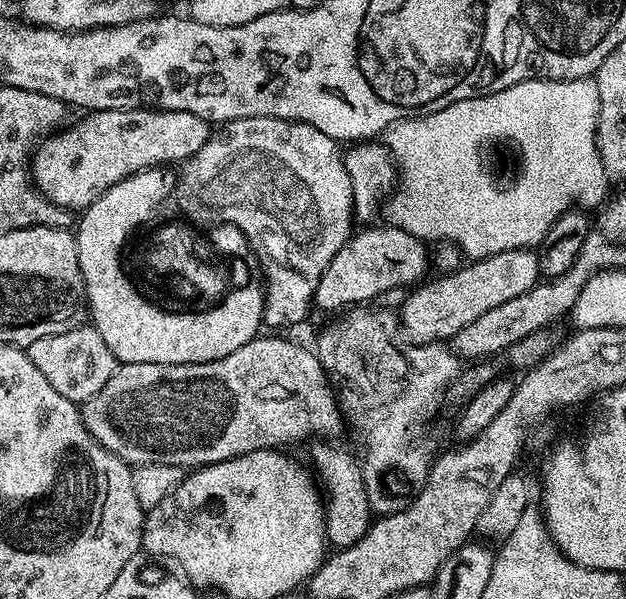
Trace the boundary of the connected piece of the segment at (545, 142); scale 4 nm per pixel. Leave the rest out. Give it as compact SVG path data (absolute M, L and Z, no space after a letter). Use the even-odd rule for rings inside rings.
M582 76L576 80L517 82L500 92L465 98L392 124L385 133L385 147L395 162L397 187L381 208L387 215L386 223L392 228L403 228L424 242L454 244L471 260L484 260L505 250L534 249L542 245L549 226L553 226L563 212L572 211L576 206L583 210L598 209L605 197L603 172L591 141L595 111L595 85ZM491 140L511 140L515 147L519 169L508 184L499 180L498 174L491 169Z

